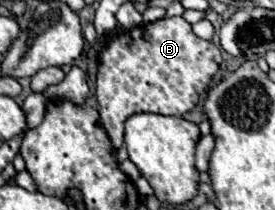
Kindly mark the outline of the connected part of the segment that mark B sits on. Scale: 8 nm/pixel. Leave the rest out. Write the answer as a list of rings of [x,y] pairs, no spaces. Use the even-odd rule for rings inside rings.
[[[181,16],[163,18],[151,24],[141,24],[135,30],[121,34],[119,38],[115,38],[111,44],[103,48],[99,58],[101,60],[99,60],[95,96],[99,102],[101,126],[109,134],[113,148],[119,148],[123,144],[125,120],[133,114],[153,112],[153,114],[163,114],[163,116],[183,116],[185,112],[193,110],[201,94],[209,88],[211,78],[215,76],[221,64],[219,48],[213,42],[195,36],[191,32],[189,22],[185,22]]]

